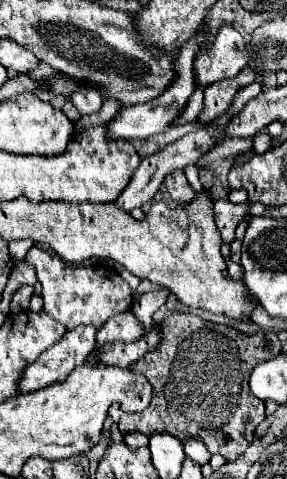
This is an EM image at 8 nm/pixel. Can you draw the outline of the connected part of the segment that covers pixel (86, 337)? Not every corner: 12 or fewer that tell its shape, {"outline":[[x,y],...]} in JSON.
{"outline":[[77,326],[25,366],[19,394],[63,382],[95,350],[95,326]]}

